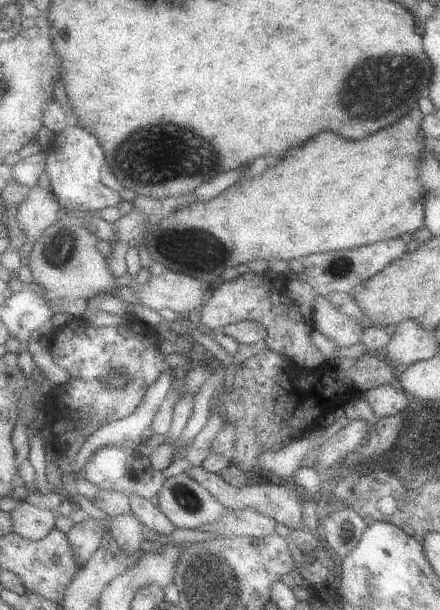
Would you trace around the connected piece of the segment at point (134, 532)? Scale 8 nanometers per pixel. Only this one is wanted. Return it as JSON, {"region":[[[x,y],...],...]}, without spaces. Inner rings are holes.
{"region":[[[132,511],[112,518],[112,537],[123,550],[133,556],[141,551],[142,541],[145,538],[144,529],[147,528],[147,525],[143,524]]]}

